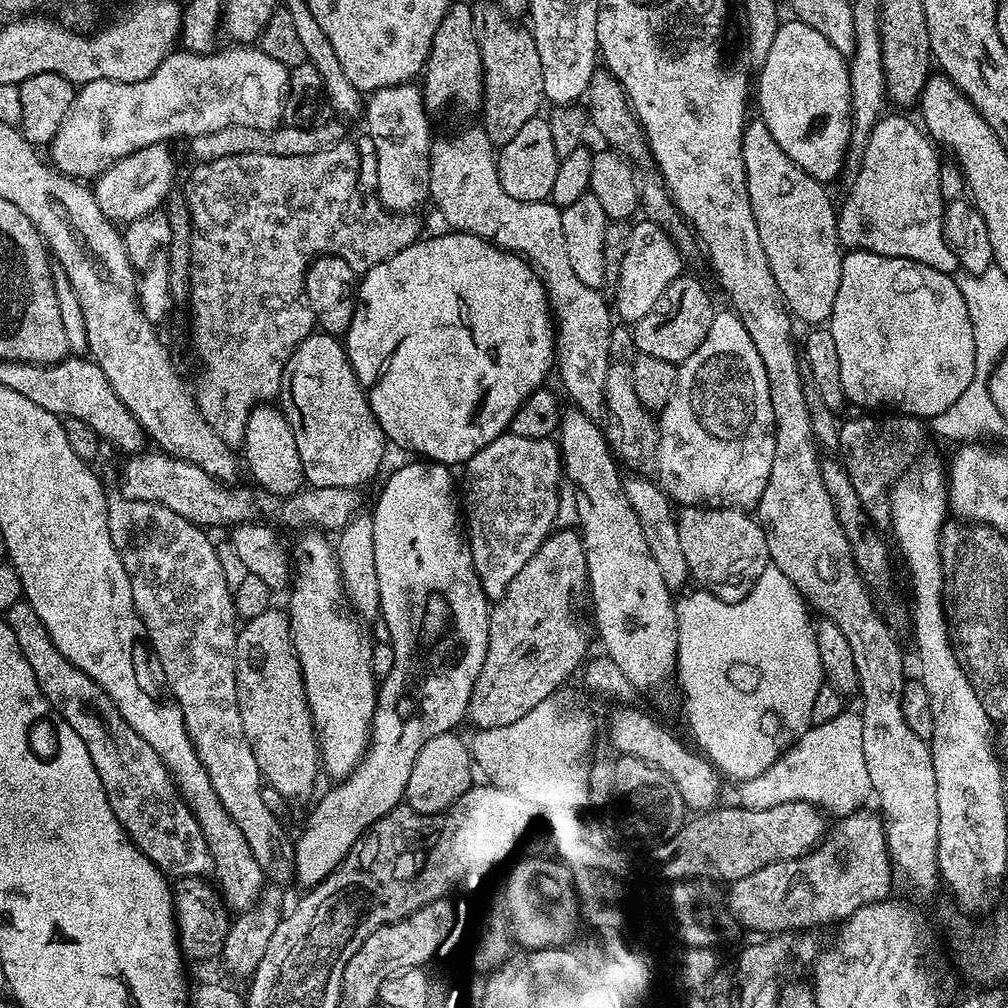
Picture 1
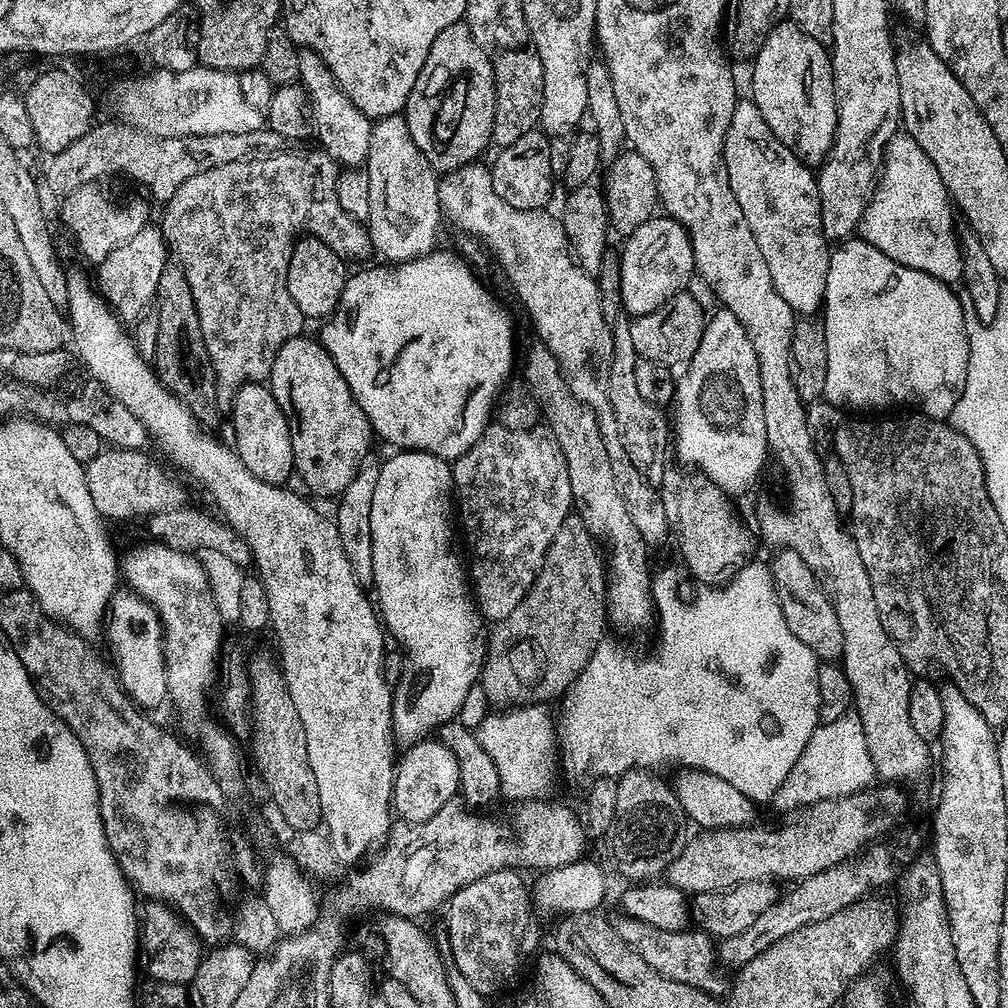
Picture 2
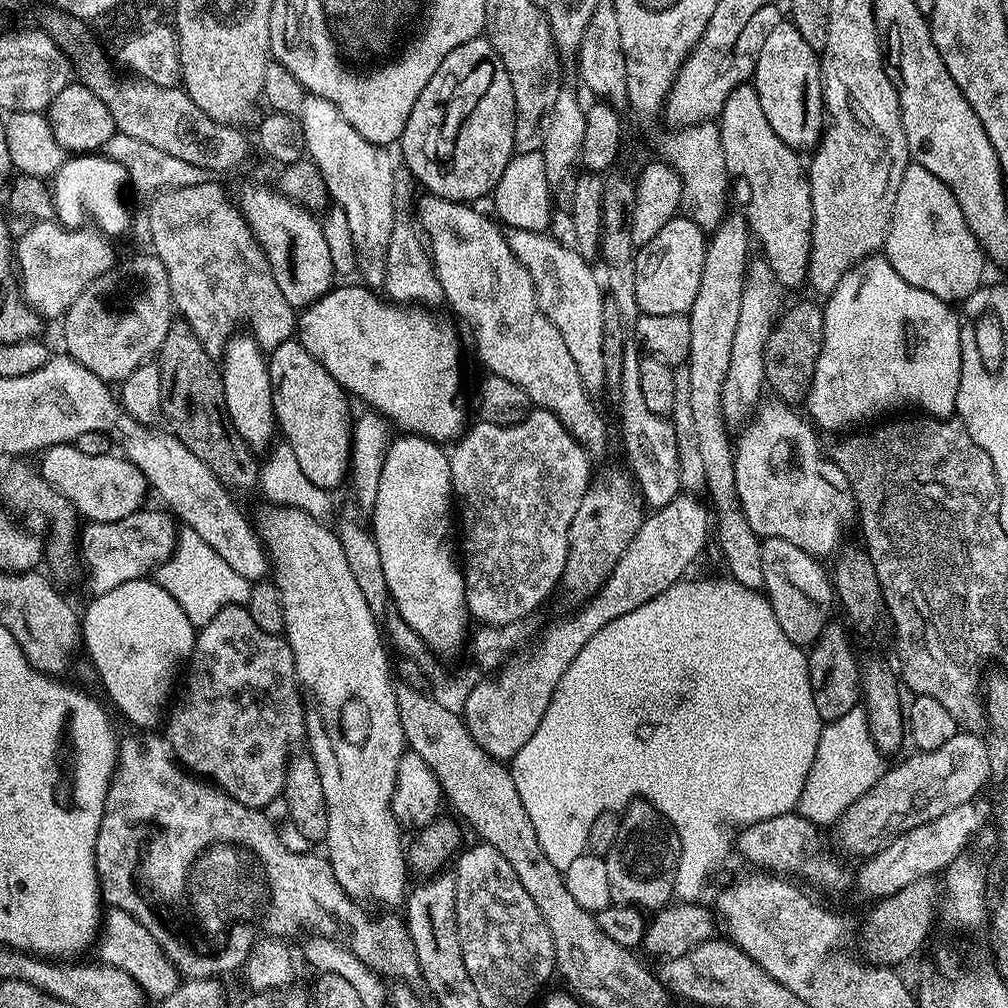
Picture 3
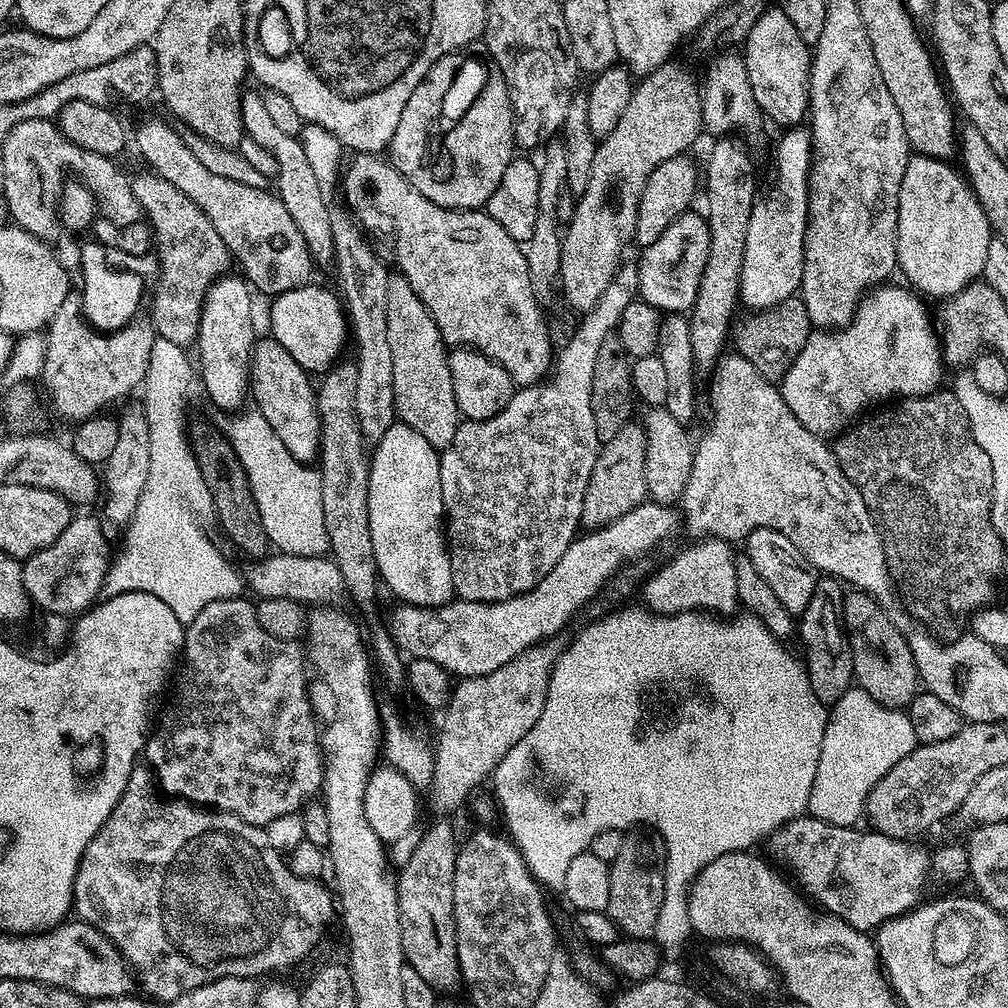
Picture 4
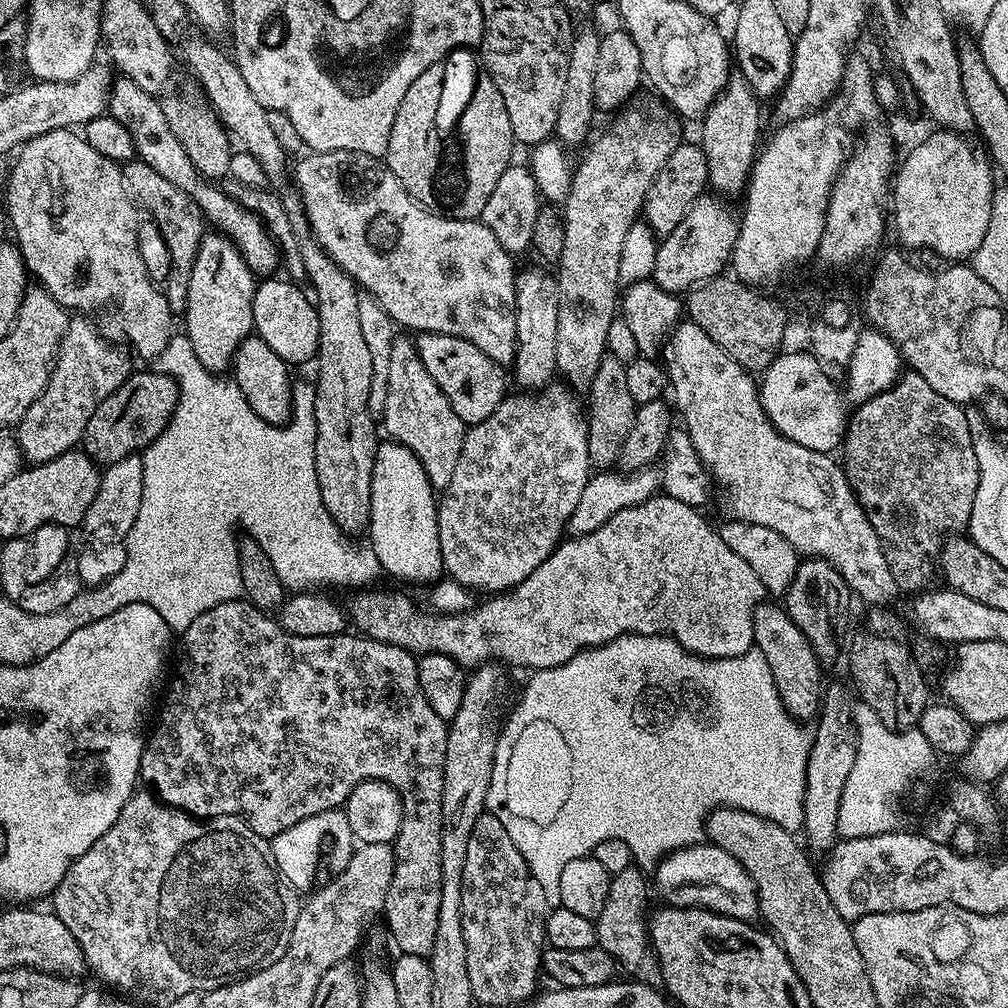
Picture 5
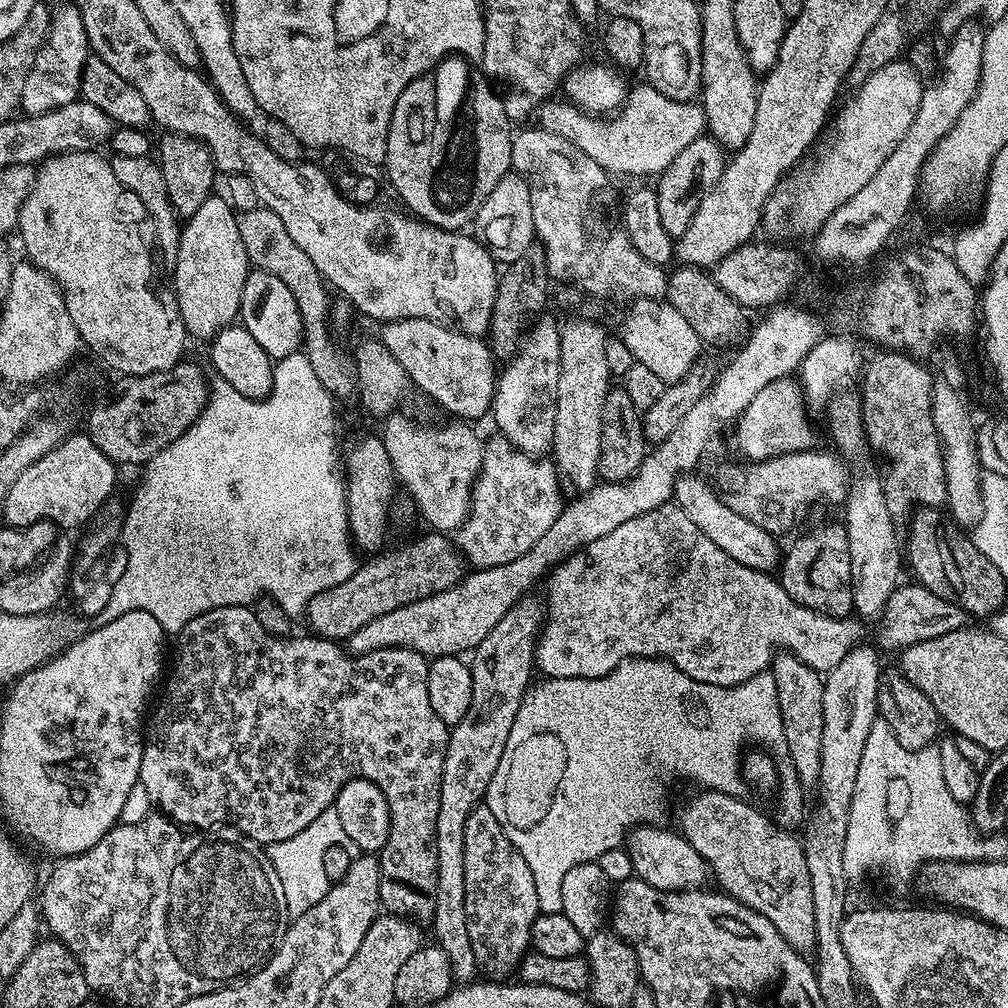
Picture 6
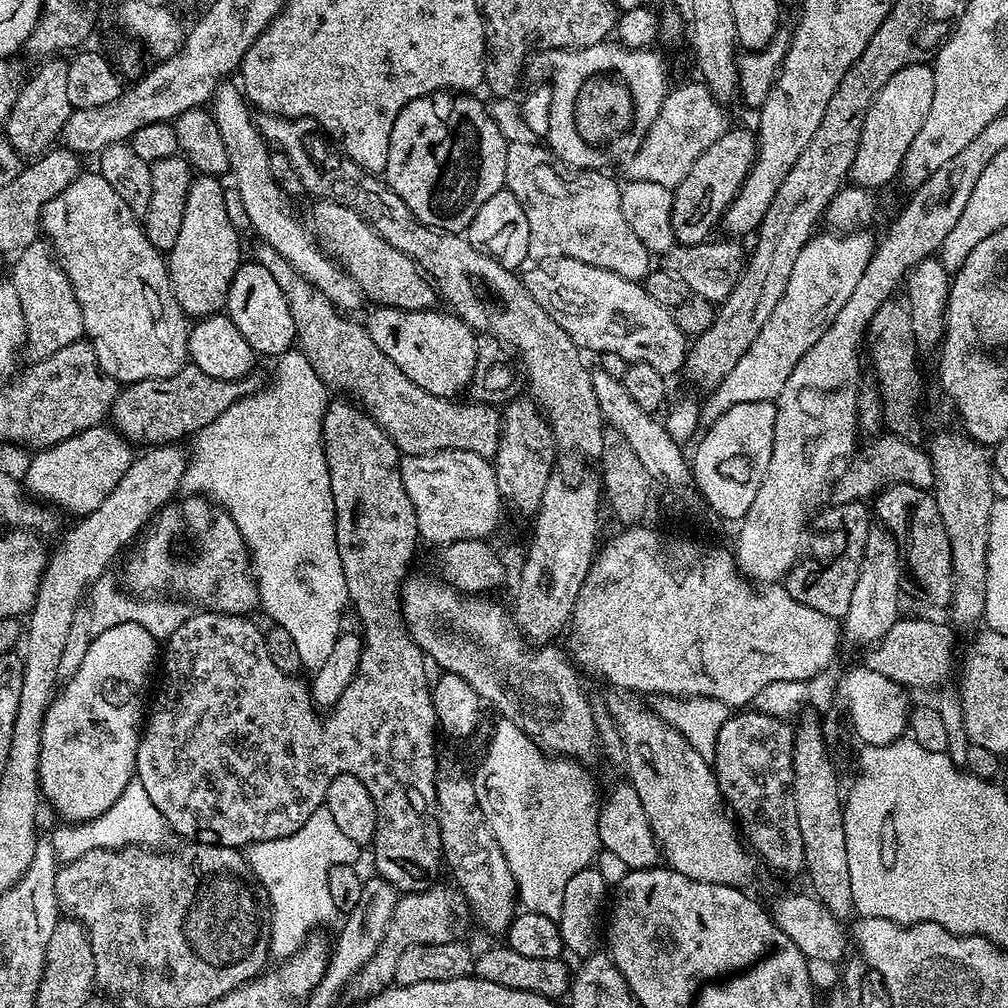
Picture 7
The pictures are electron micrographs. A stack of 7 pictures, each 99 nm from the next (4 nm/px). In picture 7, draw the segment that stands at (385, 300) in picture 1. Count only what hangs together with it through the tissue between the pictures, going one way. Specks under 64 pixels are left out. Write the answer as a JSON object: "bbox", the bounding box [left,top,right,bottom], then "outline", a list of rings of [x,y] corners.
{"bbox":[226,262,296,358],"outline":[[[255,262],[241,263],[234,274],[228,291],[226,314],[238,326],[242,338],[250,342],[253,353],[278,358],[296,344],[294,318],[290,318],[290,306],[286,302],[286,294],[282,294],[282,286],[274,282],[274,274],[266,270],[266,266]]]}

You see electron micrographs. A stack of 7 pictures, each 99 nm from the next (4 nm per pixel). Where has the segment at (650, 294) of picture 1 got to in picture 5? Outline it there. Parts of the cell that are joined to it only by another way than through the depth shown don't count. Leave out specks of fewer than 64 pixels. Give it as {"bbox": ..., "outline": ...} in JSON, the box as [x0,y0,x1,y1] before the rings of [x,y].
{"bbox":[652,194,740,294],"outline":[[[712,194],[700,196],[694,206],[686,210],[686,218],[682,218],[682,222],[674,226],[672,233],[659,241],[660,249],[654,262],[652,279],[658,286],[662,286],[662,290],[687,294],[693,288],[705,284],[707,280],[721,275],[729,267],[740,233],[740,222],[737,213],[723,208],[719,202],[721,203]]]}

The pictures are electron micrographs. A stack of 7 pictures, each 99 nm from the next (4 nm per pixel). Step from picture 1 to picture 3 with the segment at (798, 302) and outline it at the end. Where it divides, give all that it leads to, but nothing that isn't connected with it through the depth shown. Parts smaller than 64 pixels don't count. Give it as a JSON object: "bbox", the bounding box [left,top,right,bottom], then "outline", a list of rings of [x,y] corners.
{"bbox":[718,83,812,288],"outline":[[[751,83],[739,84],[729,94],[718,123],[728,175],[741,176],[748,187],[748,227],[755,243],[757,240],[764,251],[761,253],[768,263],[768,272],[788,288],[803,285],[808,279],[812,245],[812,203],[805,161],[796,157],[797,149],[786,146],[774,134],[774,126],[766,122],[762,102]]]}

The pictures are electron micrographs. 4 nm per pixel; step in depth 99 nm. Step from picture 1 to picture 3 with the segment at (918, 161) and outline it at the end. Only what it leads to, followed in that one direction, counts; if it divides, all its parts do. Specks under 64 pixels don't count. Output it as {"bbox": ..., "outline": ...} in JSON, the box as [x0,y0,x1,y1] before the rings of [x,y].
{"bbox":[882,162,986,302],"outline":[[[915,162],[909,163],[906,174],[902,174],[882,255],[910,286],[930,290],[934,298],[949,302],[970,299],[980,288],[986,265],[975,234],[966,226],[966,218],[962,218],[958,198],[954,198],[946,182],[934,178],[930,170]]]}

